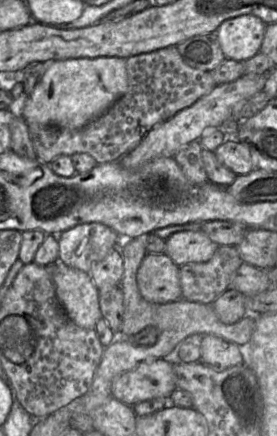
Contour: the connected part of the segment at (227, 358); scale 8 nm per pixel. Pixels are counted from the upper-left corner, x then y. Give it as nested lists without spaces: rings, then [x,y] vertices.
[[[203,335],[200,362],[215,371],[243,364],[239,346],[215,335]]]

